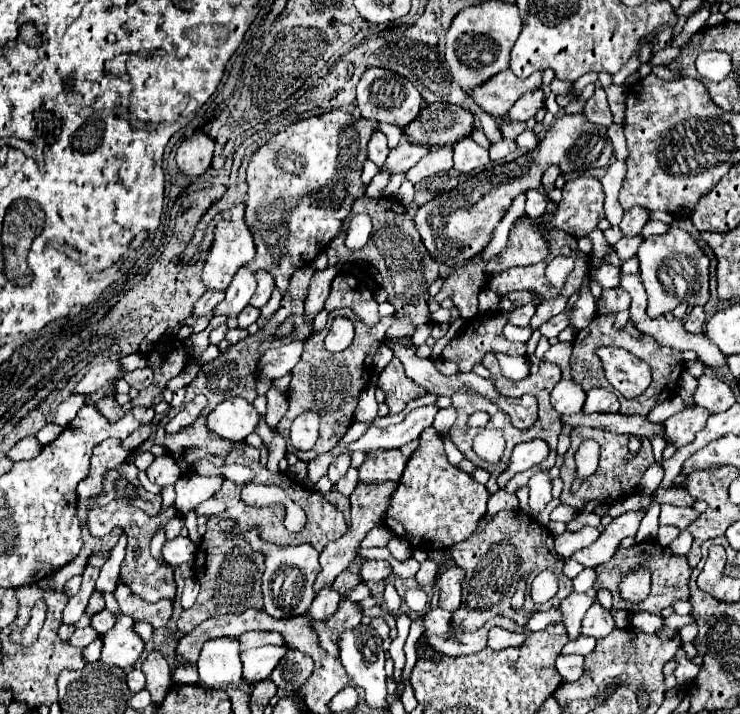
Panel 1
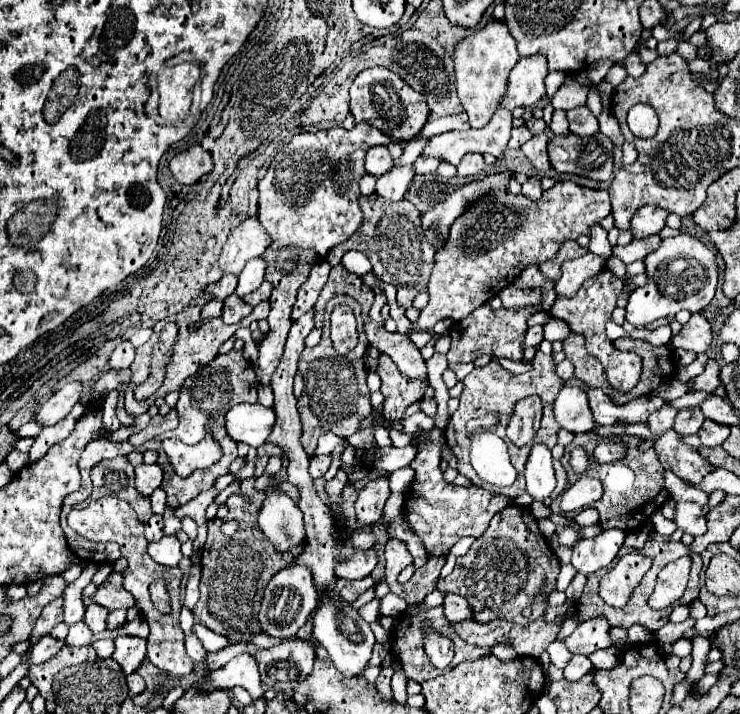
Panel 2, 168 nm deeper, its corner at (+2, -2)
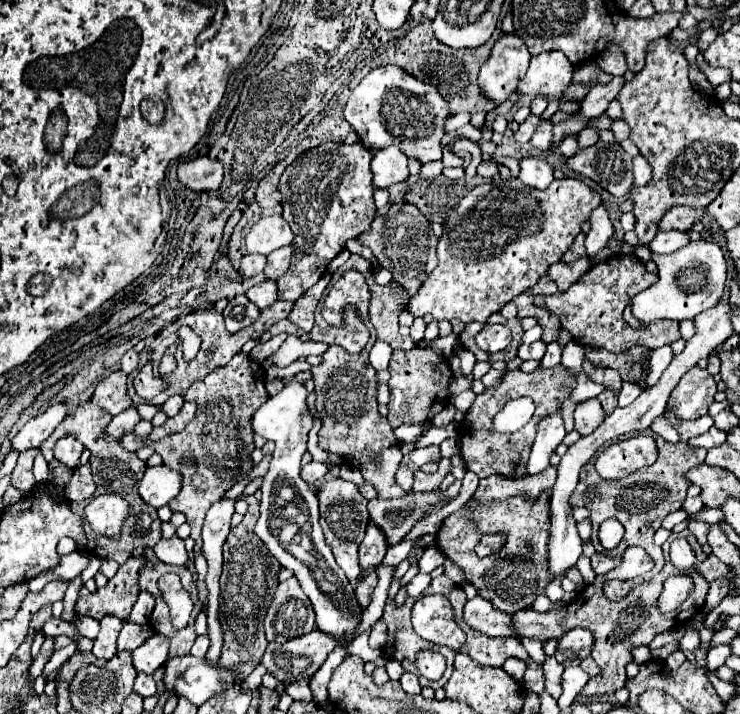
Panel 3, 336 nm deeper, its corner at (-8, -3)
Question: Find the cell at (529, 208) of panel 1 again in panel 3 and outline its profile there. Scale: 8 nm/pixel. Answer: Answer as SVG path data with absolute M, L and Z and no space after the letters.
M521 158L521 176L519 180L531 188L545 190L553 182L553 168L539 158Z

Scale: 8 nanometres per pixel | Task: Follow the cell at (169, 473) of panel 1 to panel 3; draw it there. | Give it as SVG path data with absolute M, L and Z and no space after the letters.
M161 464L145 470L139 494L149 506L161 508L171 498L175 498L175 494L179 494L179 486L181 486L181 474Z

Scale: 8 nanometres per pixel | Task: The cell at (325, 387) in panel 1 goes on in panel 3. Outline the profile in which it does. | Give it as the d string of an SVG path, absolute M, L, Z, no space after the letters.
M371 330L369 344L359 354L349 354L341 346L329 346L323 354L319 366L311 366L311 376L315 382L315 408L321 416L319 448L339 454L347 462L359 469L363 478L377 490L383 500L405 496L405 492L395 484L395 472L403 458L400 443L393 434L389 422L377 410L377 372L369 364L369 350L375 342L375 332Z

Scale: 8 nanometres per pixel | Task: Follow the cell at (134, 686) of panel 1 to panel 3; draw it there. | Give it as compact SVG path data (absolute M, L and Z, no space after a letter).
M137 674L137 680L135 680L135 692L139 696L153 696L157 690L155 690L155 680L153 676L147 676L147 674Z

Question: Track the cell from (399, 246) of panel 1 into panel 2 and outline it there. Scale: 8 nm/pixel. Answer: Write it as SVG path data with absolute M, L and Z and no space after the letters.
M375 193L369 197L361 197L359 205L365 213L363 225L343 245L335 245L329 251L327 255L329 265L341 263L343 253L351 249L363 251L373 265L373 273L379 275L385 283L391 283L393 287L397 287L397 303L401 307L411 307L413 297L427 289L429 273L433 269L433 255L435 255L433 245L425 241L425 235L421 229L421 217L417 209L413 209L413 205L407 199L393 203Z

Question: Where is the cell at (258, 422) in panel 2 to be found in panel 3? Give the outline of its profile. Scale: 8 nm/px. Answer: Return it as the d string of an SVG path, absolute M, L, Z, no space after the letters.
M289 382L251 418L254 434L276 444L269 469L263 476L261 516L255 524L255 534L267 544L269 552L281 562L281 566L289 568L301 582L313 604L317 628L333 638L349 638L361 624L363 610L355 598L353 584L337 566L331 548L325 544L323 530L319 526L319 502L315 490L299 476L301 456L307 450L307 432L313 424L305 398L307 390L303 382Z

